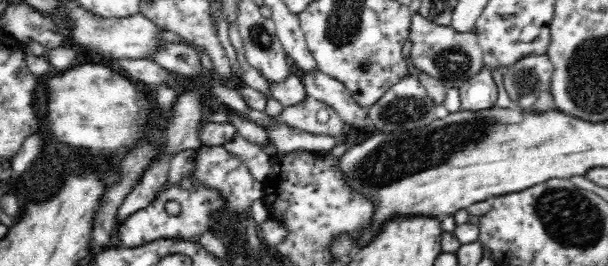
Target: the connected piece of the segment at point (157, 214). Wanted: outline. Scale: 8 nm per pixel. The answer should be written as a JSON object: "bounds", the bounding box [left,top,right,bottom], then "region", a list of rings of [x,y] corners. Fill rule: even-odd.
{"bounds":[116,172,225,249],"region":[[[191,172],[177,184],[161,191],[147,208],[131,214],[131,217],[123,222],[123,226],[116,229],[116,235],[118,235],[125,249],[137,249],[138,246],[149,245],[150,242],[165,238],[181,238],[191,242],[198,242],[199,236],[210,231],[211,218],[224,209],[225,201],[223,201],[223,197],[215,193],[215,191],[203,187],[192,176]],[[169,200],[173,200],[173,202],[177,202],[181,206],[181,212],[177,216],[171,216],[165,210],[165,204]]]}

